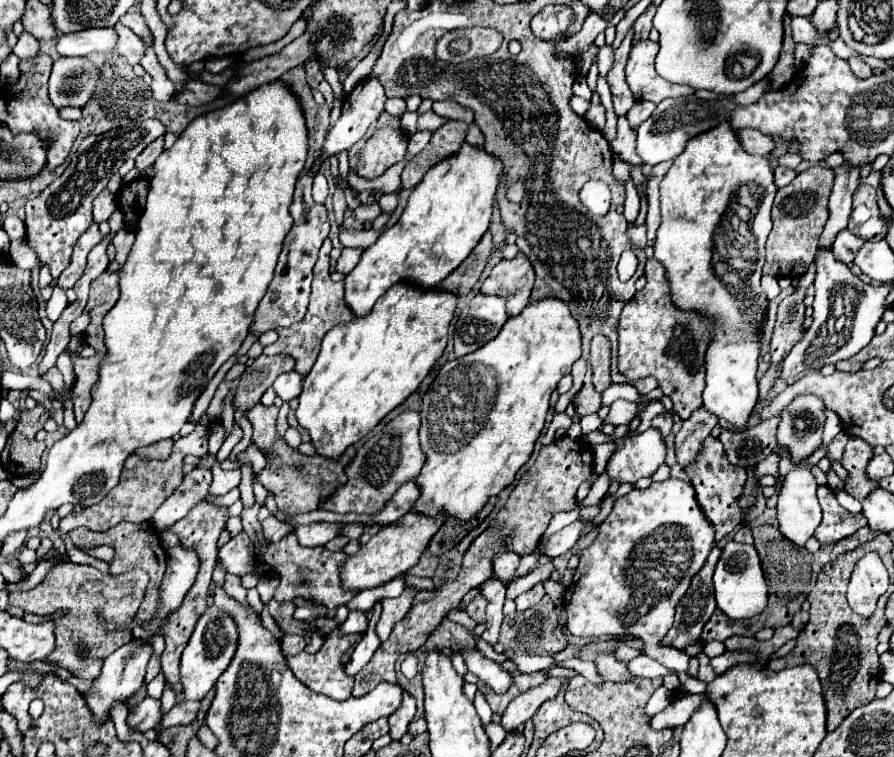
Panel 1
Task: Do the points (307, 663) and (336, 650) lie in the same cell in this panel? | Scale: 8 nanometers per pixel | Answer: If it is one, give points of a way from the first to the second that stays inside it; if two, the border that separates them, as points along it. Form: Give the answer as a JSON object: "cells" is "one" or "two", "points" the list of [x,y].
{"cells":"one","points":[[313,666]]}

